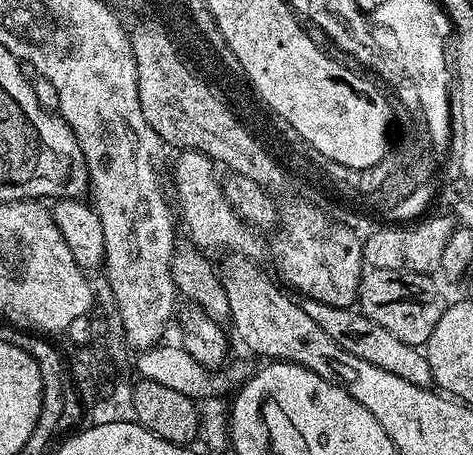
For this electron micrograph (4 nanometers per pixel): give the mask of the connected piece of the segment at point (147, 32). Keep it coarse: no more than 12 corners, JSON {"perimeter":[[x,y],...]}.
{"perimeter":[[168,34],[131,35],[140,106],[163,145],[259,184],[263,147]]}

